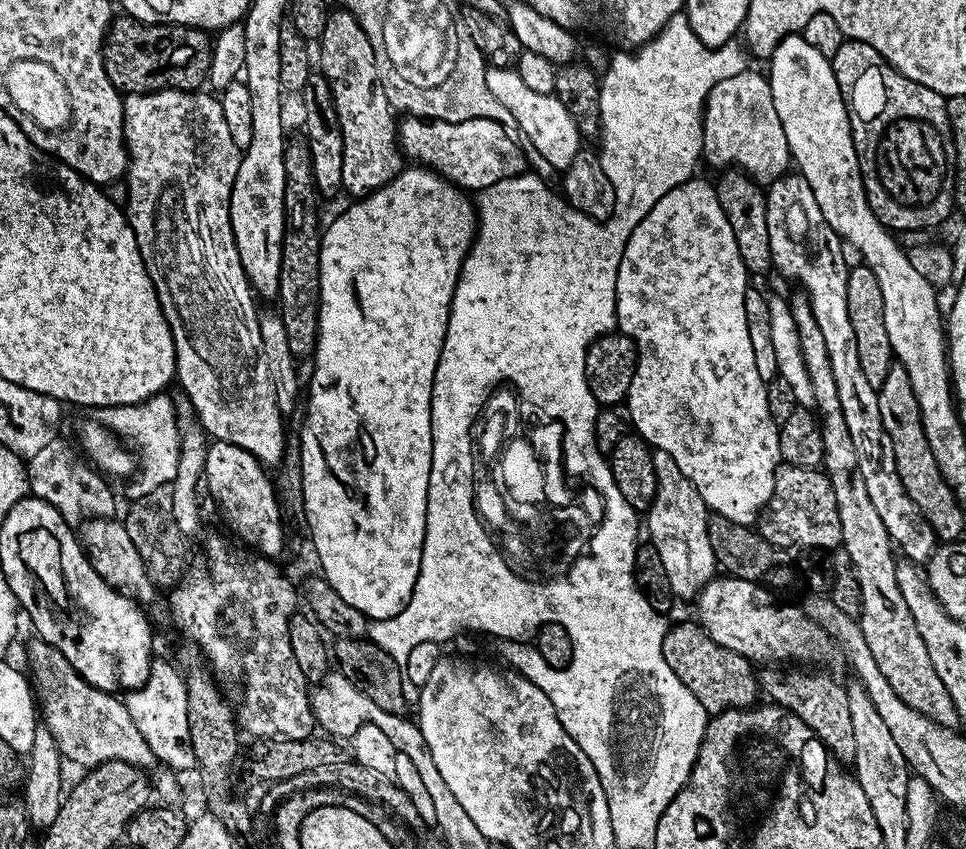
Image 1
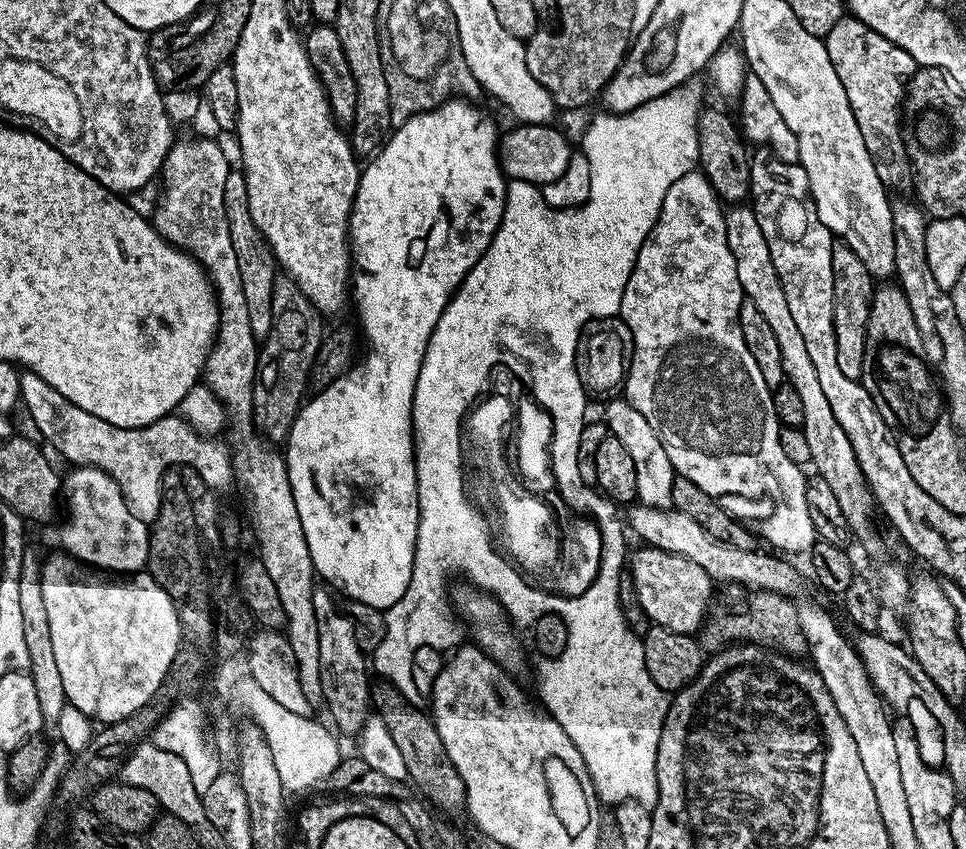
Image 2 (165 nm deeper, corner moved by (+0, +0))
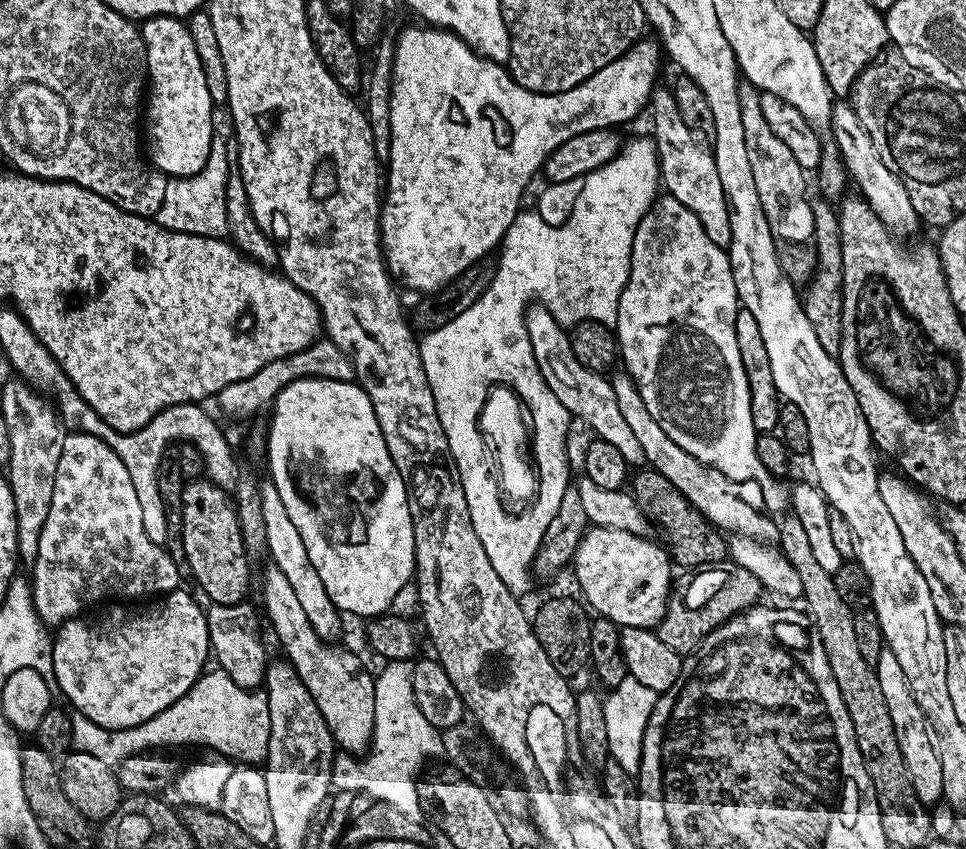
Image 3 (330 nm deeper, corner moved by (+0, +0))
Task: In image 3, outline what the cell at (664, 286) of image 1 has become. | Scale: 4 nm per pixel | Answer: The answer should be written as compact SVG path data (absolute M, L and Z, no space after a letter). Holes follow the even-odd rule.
M667 194L657 195L652 201L652 207L647 214L638 222L638 230L634 234L634 246L630 254L630 274L626 286L622 290L622 298L618 302L618 314L614 317L614 331L618 345L618 356L623 367L632 376L636 383L637 390L640 391L646 409L654 421L662 426L663 430L688 454L694 455L700 462L707 464L710 459L719 464L719 469L727 472L728 478L765 476L765 468L756 456L757 430L752 417L752 395L748 385L748 375L742 362L742 354L738 346L738 334L736 333L736 314L741 307L739 296L736 294L736 283L732 267L728 261L728 253L706 234L698 214L694 210L687 208L674 196Z

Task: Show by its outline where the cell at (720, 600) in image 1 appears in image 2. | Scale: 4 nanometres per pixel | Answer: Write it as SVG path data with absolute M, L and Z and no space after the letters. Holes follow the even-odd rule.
M651 546L641 549L633 560L631 557L630 572L632 568L632 584L636 587L636 600L645 612L643 615L649 621L652 619L653 625L668 628L672 632L695 633L706 619L714 581L706 574L706 570L702 570L702 566L690 562L690 558L675 556Z

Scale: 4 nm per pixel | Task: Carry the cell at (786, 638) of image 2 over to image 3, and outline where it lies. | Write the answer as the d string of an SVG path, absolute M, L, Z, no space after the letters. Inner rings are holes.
M728 562L723 566L705 566L693 571L685 588L677 587L668 598L668 609L658 625L658 634L666 646L687 654L697 651L700 643L732 616L753 607L762 593L762 585L750 570Z

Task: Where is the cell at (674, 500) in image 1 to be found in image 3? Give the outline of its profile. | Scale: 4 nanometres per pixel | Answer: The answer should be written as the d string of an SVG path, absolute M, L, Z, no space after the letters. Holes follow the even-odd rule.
M532 306L527 309L524 317L530 342L532 343L532 353L534 354L538 366L544 374L544 381L554 390L558 402L570 414L581 416L595 435L601 440L610 442L610 446L618 446L622 453L622 458L626 458L629 466L640 466L645 463L645 456L642 446L638 444L637 438L626 424L621 411L618 408L618 399L612 389L612 381L607 375L590 370L578 362L578 358L572 349L572 342L565 325L559 324L554 317L549 314L548 309L543 306Z

